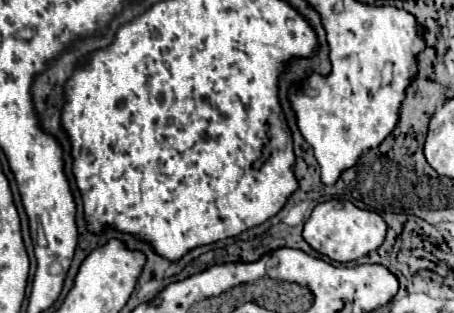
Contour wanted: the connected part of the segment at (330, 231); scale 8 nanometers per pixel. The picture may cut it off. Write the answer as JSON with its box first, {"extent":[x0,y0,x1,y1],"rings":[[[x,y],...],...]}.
{"extent":[304,199,386,263],"rings":[[[338,199],[316,205],[316,209],[312,211],[310,219],[304,225],[306,243],[318,253],[330,257],[332,261],[342,261],[342,263],[356,261],[368,255],[370,251],[378,249],[384,237],[386,237],[386,223],[378,213],[358,209],[356,205]]]}

